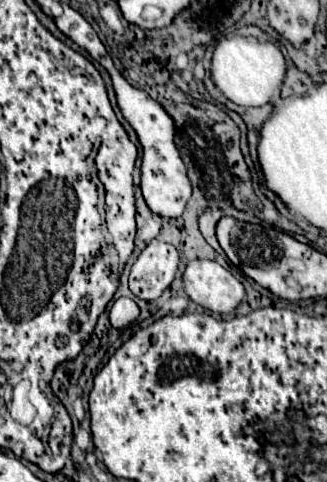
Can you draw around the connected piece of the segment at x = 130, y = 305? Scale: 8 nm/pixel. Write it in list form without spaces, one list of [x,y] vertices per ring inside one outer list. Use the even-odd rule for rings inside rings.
[[[119,297],[111,311],[109,311],[109,319],[111,319],[111,325],[117,327],[117,329],[123,329],[127,325],[131,325],[135,319],[139,317],[139,307],[133,299],[129,297]]]

